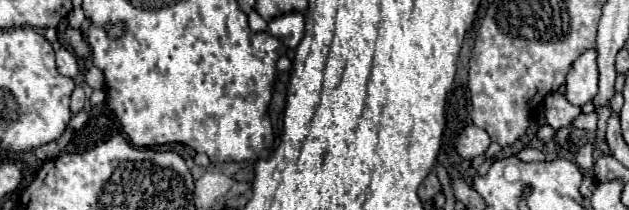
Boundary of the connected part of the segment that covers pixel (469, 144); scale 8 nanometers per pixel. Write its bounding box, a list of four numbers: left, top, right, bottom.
[456,125,490,159]

